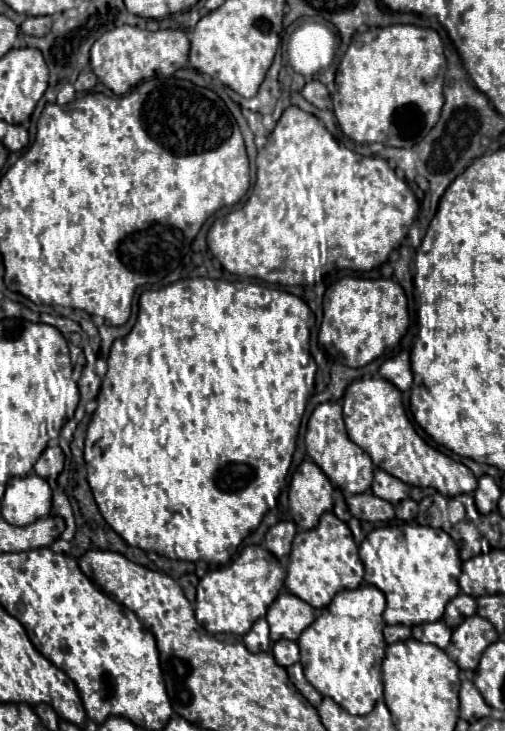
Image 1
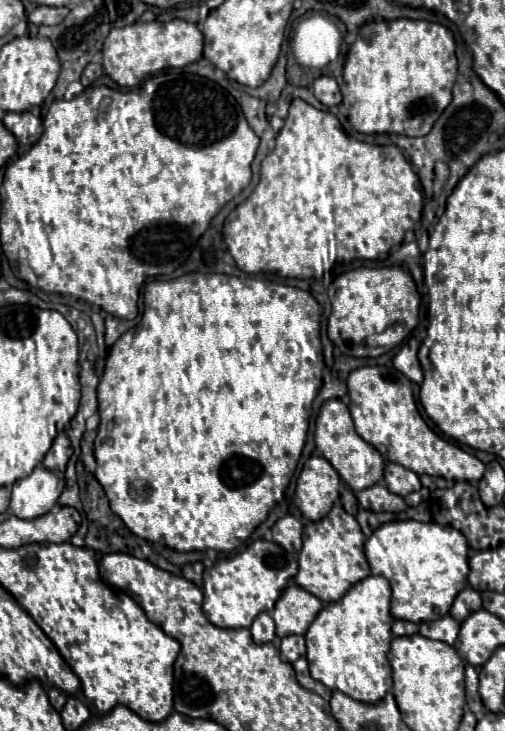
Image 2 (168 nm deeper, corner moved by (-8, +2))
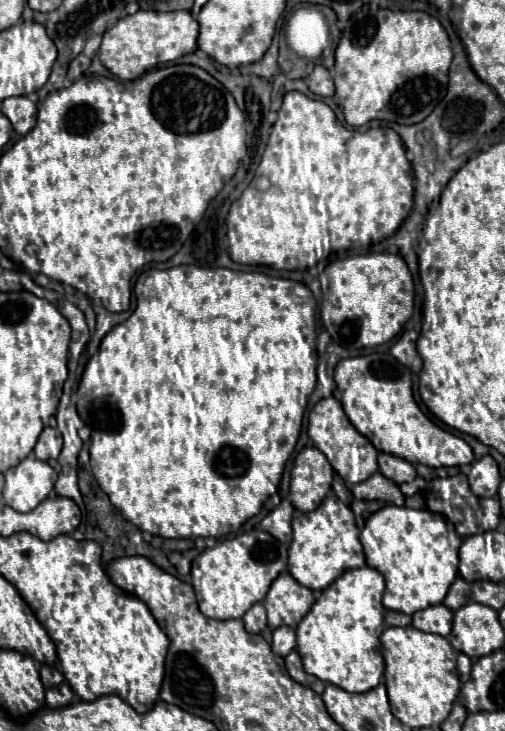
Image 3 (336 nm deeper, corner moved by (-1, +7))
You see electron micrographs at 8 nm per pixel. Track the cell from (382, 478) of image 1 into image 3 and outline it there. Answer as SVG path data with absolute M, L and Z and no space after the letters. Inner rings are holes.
M381 452L379 454L379 472L393 480L395 484L403 484L403 482L411 482L417 478L417 472L415 472L415 466L403 458L397 458L393 454L385 454Z

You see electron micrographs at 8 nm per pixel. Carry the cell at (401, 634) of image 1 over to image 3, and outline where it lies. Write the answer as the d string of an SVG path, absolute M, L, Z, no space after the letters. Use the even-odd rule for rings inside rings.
M389 610L389 612L385 614L385 624L387 624L387 626L409 626L409 624L411 624L411 616Z

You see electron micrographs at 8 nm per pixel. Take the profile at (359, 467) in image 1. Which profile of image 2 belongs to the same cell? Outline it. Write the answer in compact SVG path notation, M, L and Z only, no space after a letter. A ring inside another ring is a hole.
M330 399L322 405L316 417L316 447L318 451L332 463L342 481L346 481L354 491L362 491L364 487L376 485L384 475L384 459L382 455L368 445L360 435L356 435L354 423L348 407L340 399Z

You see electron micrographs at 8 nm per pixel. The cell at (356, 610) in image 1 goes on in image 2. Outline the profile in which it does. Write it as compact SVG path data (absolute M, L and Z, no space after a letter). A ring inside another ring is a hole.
M368 575L360 583L352 585L342 599L328 603L318 613L304 635L310 675L316 681L362 703L378 703L390 691L392 669L388 663L388 651L394 637L390 599L392 591L388 581L384 577Z

